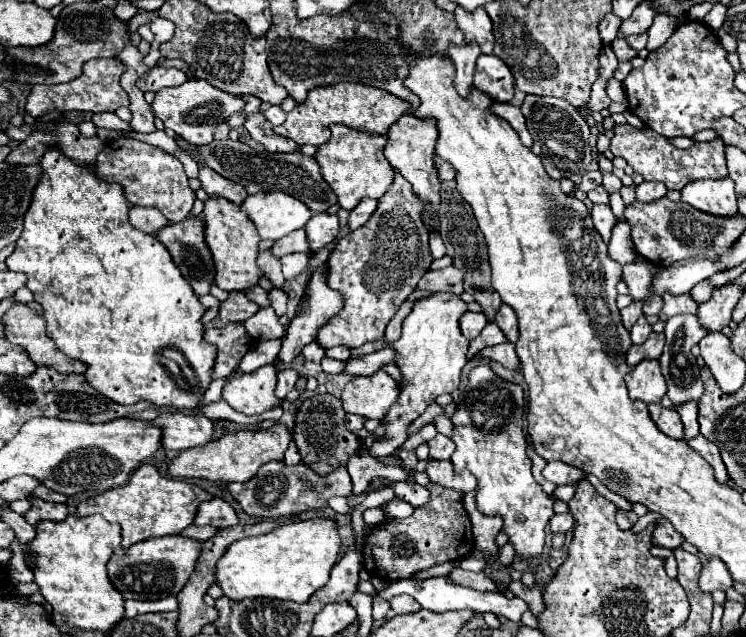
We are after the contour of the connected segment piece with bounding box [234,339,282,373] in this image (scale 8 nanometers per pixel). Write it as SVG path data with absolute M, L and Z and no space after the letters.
M280 339L276 341L260 341L256 343L248 355L244 355L240 367L234 371L234 373L250 373L250 371L256 371L258 367L262 365L268 365L268 363L274 363L276 357L278 357L278 351L280 351Z

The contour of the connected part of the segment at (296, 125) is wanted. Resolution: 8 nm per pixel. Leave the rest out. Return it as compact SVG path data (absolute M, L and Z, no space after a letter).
M338 83L338 85L326 85L308 91L308 99L296 105L294 111L288 113L286 123L274 127L274 131L282 137L294 139L298 145L320 147L330 139L330 123L342 123L348 127L358 127L358 131L386 135L390 125L396 123L408 111L410 111L410 103L384 89L376 89L370 85Z

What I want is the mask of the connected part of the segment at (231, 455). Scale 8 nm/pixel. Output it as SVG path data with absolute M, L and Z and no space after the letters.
M276 423L272 429L266 429L266 431L232 431L212 443L206 443L204 447L192 447L192 449L182 451L168 465L168 475L188 477L188 479L198 477L198 479L226 481L226 483L248 481L252 479L252 475L256 475L260 465L274 461L274 459L284 459L284 451L288 449L290 439L292 435L280 423Z

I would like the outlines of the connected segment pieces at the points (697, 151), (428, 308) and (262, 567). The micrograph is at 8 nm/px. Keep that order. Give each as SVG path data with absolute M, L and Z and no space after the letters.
M628 123L614 127L614 137L610 141L610 151L618 157L624 157L628 165L644 177L644 181L662 181L668 189L682 189L696 179L724 179L728 175L726 169L726 145L720 137L696 143L690 149L676 149L668 143L664 135L654 133L652 129L634 129Z
M434 293L430 299L420 299L410 315L404 319L402 337L392 343L396 355L396 367L400 369L400 393L398 401L382 417L386 427L384 439L370 447L372 457L384 457L398 451L408 439L408 427L416 421L424 409L434 403L442 393L452 393L460 385L460 371L466 365L468 339L460 331L460 315L466 311L466 303L458 295Z
M314 517L306 521L292 521L266 535L230 543L226 553L216 563L214 579L224 597L232 601L266 597L304 603L328 581L330 569L338 559L338 549L340 537L332 519Z

